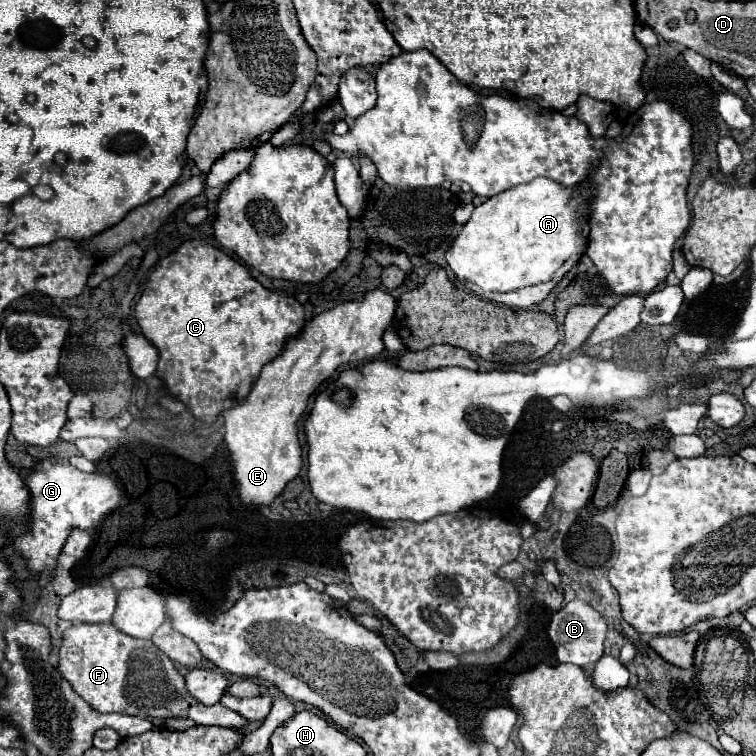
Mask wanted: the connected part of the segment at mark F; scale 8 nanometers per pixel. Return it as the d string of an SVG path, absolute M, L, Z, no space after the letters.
M75 624L63 632L63 644L59 650L59 672L71 684L71 688L97 712L119 712L131 716L149 716L149 718L191 718L201 726L225 726L241 730L249 722L243 720L237 712L223 708L223 704L203 706L193 700L185 690L185 680L175 668L175 664L159 650L151 640L135 640L119 632L113 624Z

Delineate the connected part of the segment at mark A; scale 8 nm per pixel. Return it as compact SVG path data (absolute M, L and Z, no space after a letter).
M535 178L533 182L505 190L473 210L469 222L463 226L463 230L457 234L457 238L445 252L445 260L453 270L455 278L471 294L509 308L535 306L549 296L549 292L579 262L579 258L587 248L587 236L589 236L589 222L585 220L587 198L589 190L585 190L585 186L563 188L549 178Z

